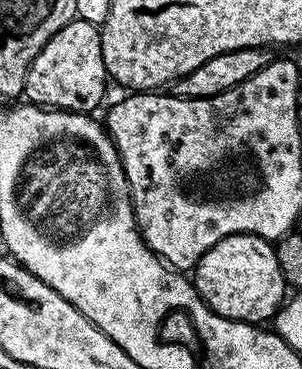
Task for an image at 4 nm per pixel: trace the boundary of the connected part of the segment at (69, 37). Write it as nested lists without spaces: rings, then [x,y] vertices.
[[[77,18],[54,35],[35,57],[27,72],[23,94],[31,104],[73,113],[92,113],[106,93],[106,83],[108,76],[102,59],[99,26]]]

